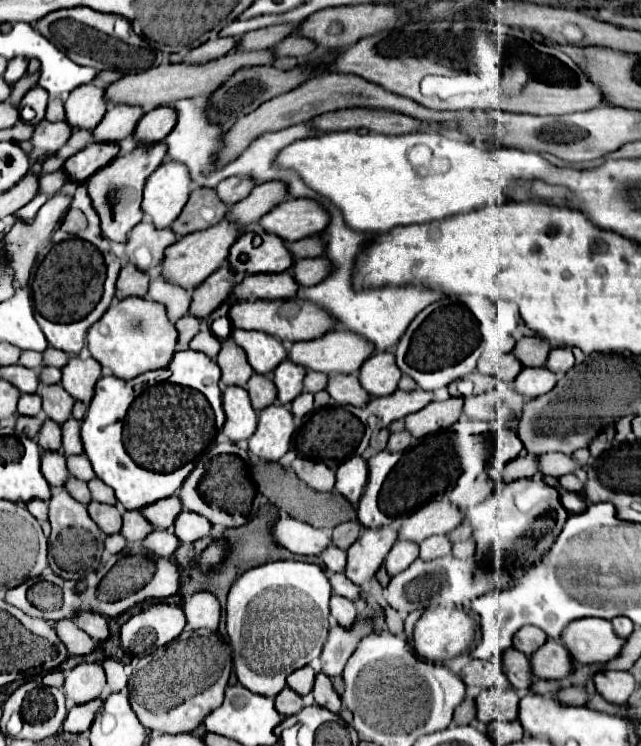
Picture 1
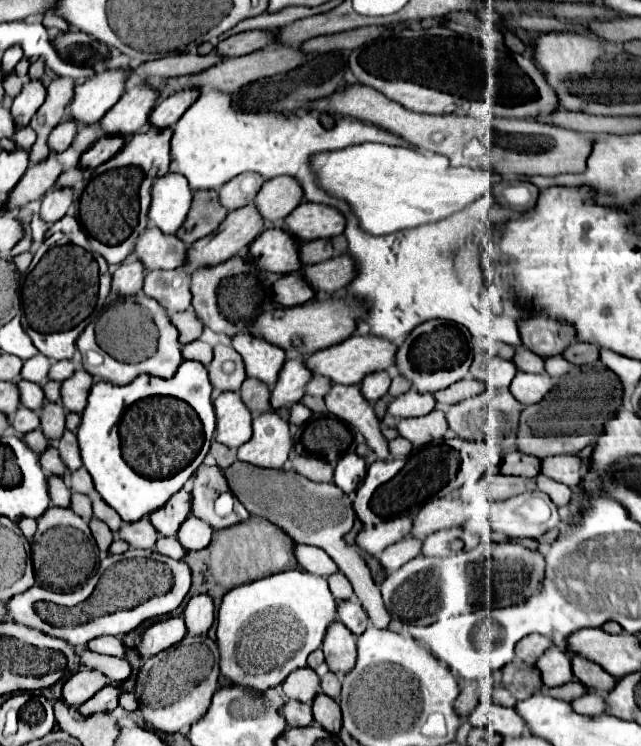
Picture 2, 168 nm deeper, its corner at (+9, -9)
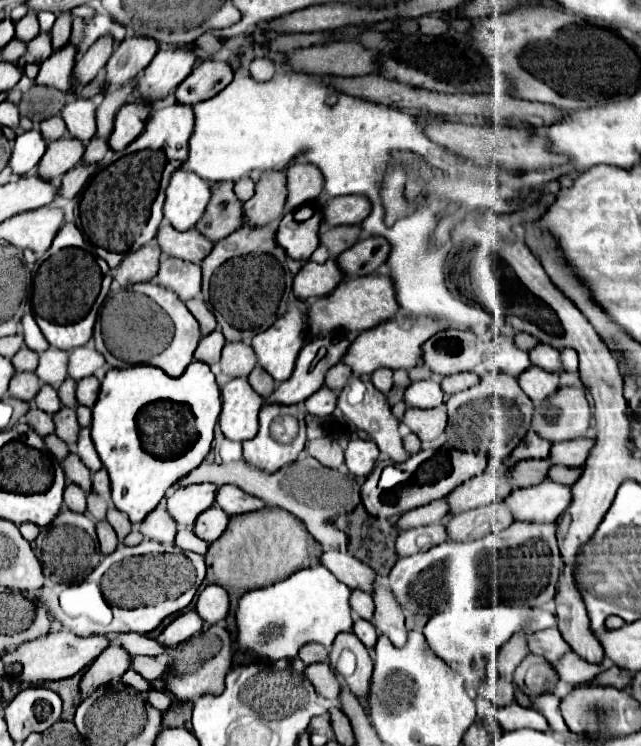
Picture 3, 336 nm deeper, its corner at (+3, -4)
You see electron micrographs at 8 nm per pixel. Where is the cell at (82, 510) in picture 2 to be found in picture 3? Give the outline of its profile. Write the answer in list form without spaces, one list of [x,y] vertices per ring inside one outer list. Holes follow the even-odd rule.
[[[89,492],[89,494],[87,494],[87,514],[89,514],[95,522],[105,520],[107,508],[109,508],[109,504],[107,504],[101,496],[95,496],[95,492]]]

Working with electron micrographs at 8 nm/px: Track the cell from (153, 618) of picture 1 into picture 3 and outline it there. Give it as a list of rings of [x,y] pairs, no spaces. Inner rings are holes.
[[[195,610],[183,612],[181,616],[177,616],[161,634],[161,642],[169,648],[189,640],[193,634],[197,634],[203,628],[203,620],[199,618],[199,614]]]

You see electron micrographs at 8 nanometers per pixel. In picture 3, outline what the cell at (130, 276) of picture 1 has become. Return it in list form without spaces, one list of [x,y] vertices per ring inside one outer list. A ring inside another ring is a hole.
[[[149,244],[143,246],[131,254],[125,256],[125,260],[119,264],[115,280],[121,286],[131,286],[137,282],[149,282],[155,278],[157,270],[159,270],[159,246],[157,244]]]

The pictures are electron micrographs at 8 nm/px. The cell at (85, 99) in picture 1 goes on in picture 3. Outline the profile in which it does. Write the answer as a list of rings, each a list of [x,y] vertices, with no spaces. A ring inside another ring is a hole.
[[[147,36],[125,38],[107,62],[107,86],[119,86],[135,78],[153,60],[157,46],[157,40]]]

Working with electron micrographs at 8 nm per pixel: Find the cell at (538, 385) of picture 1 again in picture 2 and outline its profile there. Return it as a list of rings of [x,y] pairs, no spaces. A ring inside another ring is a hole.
[[[519,371],[515,375],[515,379],[511,381],[511,393],[523,405],[539,403],[551,387],[553,387],[551,377],[545,373],[533,375],[533,373],[521,373]]]

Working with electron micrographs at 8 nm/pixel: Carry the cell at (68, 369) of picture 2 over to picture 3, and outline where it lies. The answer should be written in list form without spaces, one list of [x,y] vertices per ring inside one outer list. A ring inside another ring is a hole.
[[[79,346],[69,354],[69,376],[73,380],[81,380],[93,376],[105,364],[103,356],[89,346]]]

